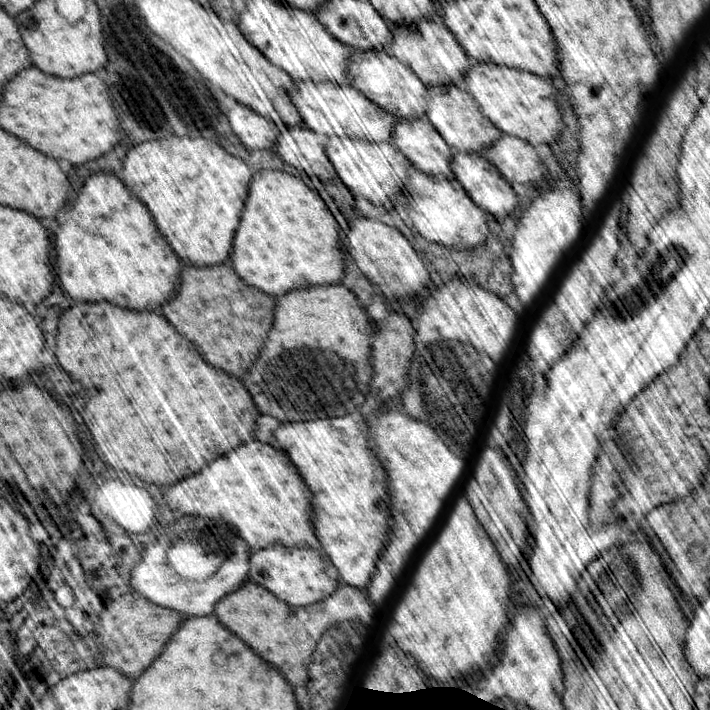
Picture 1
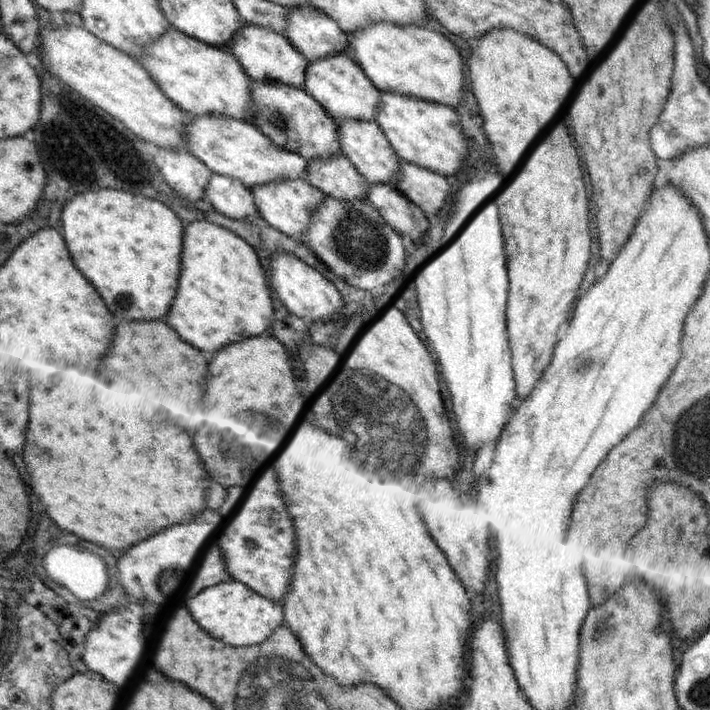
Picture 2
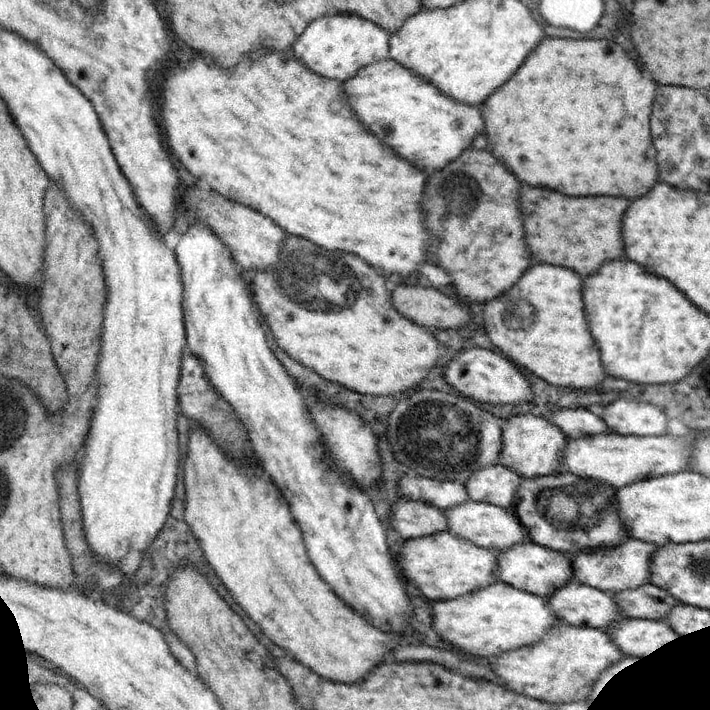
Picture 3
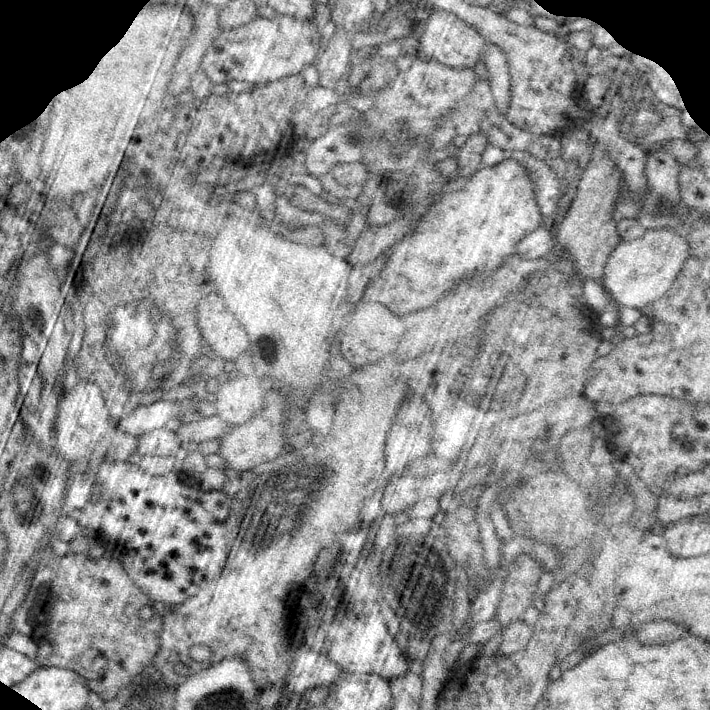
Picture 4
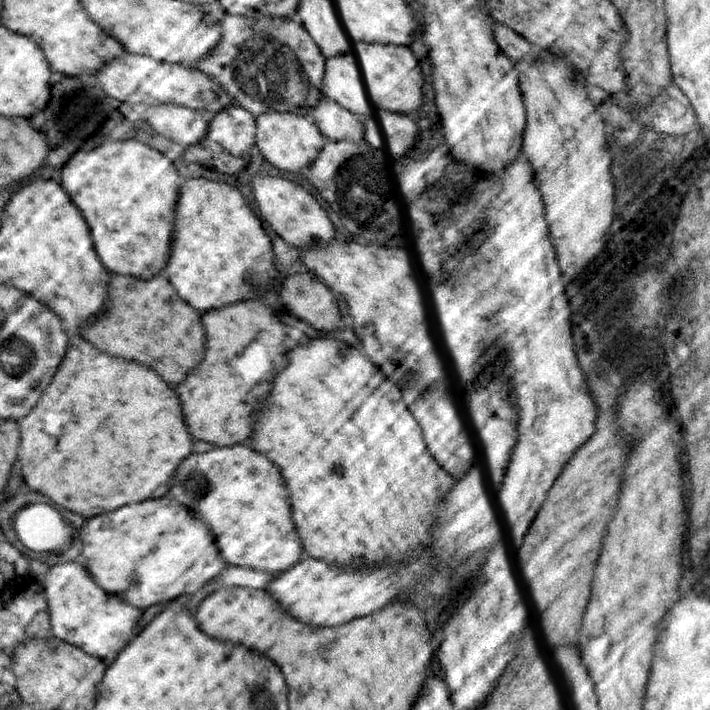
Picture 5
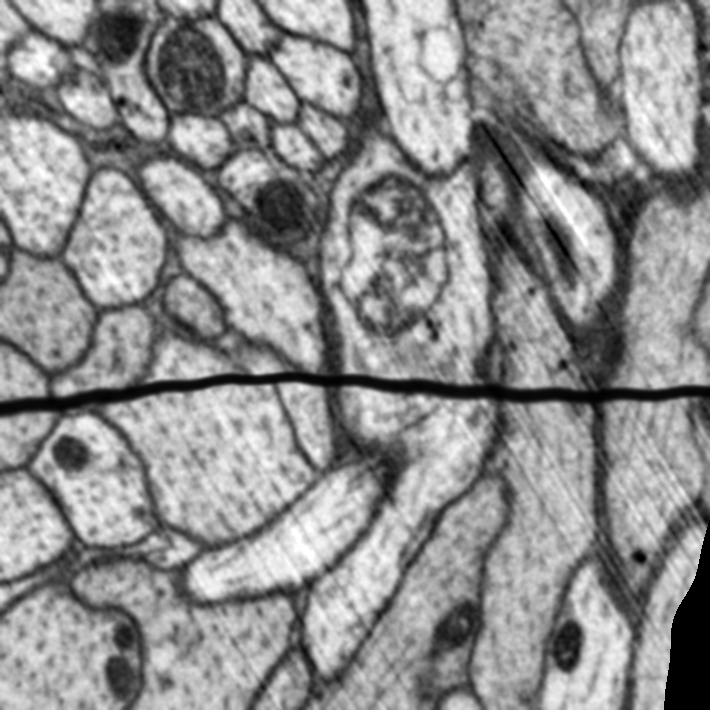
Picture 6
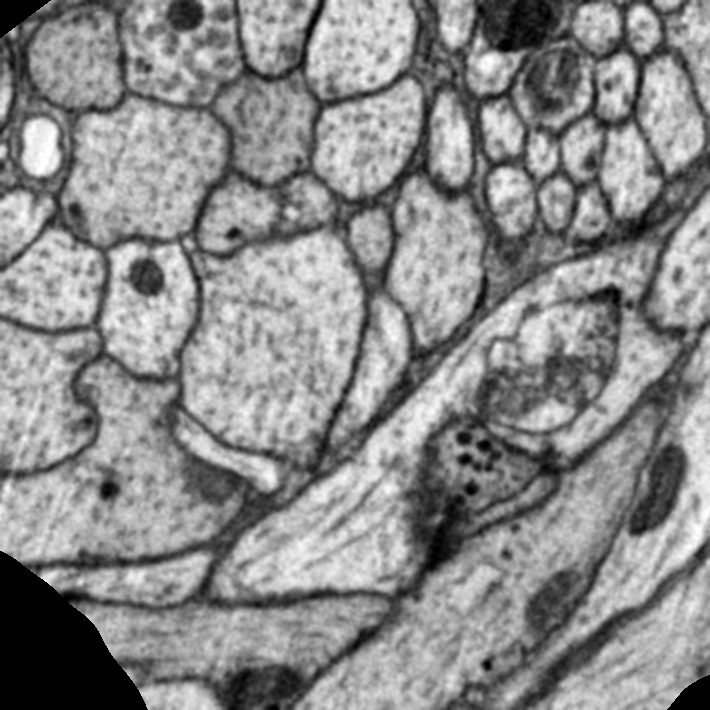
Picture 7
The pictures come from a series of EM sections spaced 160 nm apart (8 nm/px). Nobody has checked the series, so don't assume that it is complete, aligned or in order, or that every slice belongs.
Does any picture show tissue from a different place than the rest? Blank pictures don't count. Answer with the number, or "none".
4

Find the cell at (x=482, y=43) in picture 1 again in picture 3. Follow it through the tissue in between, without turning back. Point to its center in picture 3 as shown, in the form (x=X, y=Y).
(x=494, y=618)

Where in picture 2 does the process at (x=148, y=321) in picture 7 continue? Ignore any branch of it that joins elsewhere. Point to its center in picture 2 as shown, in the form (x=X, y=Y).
(x=257, y=543)

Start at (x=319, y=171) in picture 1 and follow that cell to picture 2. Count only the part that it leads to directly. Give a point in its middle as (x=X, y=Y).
(x=231, y=199)

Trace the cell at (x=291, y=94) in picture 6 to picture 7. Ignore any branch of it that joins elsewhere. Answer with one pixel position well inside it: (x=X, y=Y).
(x=581, y=145)

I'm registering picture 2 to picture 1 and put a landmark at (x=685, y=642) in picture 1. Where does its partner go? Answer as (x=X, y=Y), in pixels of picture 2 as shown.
(x=667, y=701)

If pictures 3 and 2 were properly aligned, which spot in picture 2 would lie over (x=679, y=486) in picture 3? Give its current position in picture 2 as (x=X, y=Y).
(x=151, y=75)

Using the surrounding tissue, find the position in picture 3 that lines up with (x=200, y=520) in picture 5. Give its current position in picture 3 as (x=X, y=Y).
(x=466, y=75)

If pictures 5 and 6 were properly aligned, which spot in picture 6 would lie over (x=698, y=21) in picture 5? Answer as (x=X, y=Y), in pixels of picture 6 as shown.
(x=654, y=82)

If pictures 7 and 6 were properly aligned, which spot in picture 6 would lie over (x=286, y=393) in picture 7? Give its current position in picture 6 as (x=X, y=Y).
(x=234, y=440)

